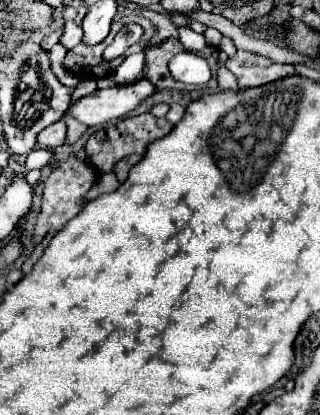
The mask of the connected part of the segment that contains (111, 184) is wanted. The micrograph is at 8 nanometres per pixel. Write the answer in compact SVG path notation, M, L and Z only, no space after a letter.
M113 172L101 174L93 187L86 195L86 202L96 199L103 193L114 192L120 186L116 175Z

